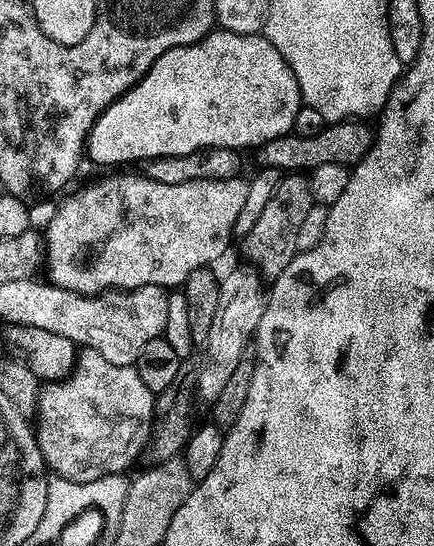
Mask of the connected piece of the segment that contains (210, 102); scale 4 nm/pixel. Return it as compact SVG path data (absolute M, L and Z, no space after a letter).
M218 28L204 35L198 42L193 42L187 46L181 46L180 48L172 48L168 52L164 52L164 56L160 56L160 60L156 60L156 64L152 64L152 68L148 73L145 74L128 93L116 99L116 101L99 116L96 120L96 124L90 130L88 158L89 161L91 158L92 161L99 162L102 166L114 166L117 162L140 161L139 163L141 163L143 160L149 160L151 158L180 156L188 152L206 150L209 146L215 146L216 148L232 148L239 152L246 152L249 146L261 148L268 140L291 133L294 129L296 112L303 104L302 93L296 84L296 76L292 72L292 68L284 60L284 56L280 56L280 52L276 52L276 48L265 36L261 33L237 34L236 32L228 32L227 30Z

